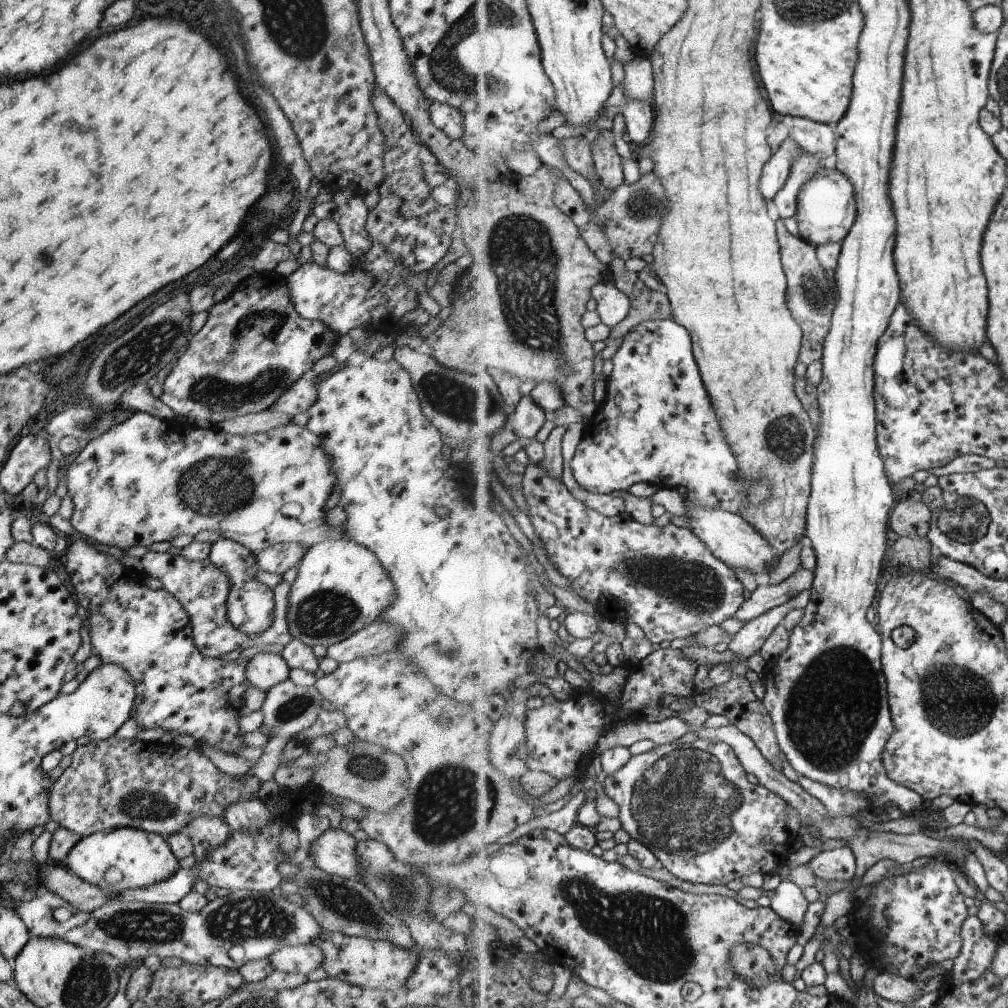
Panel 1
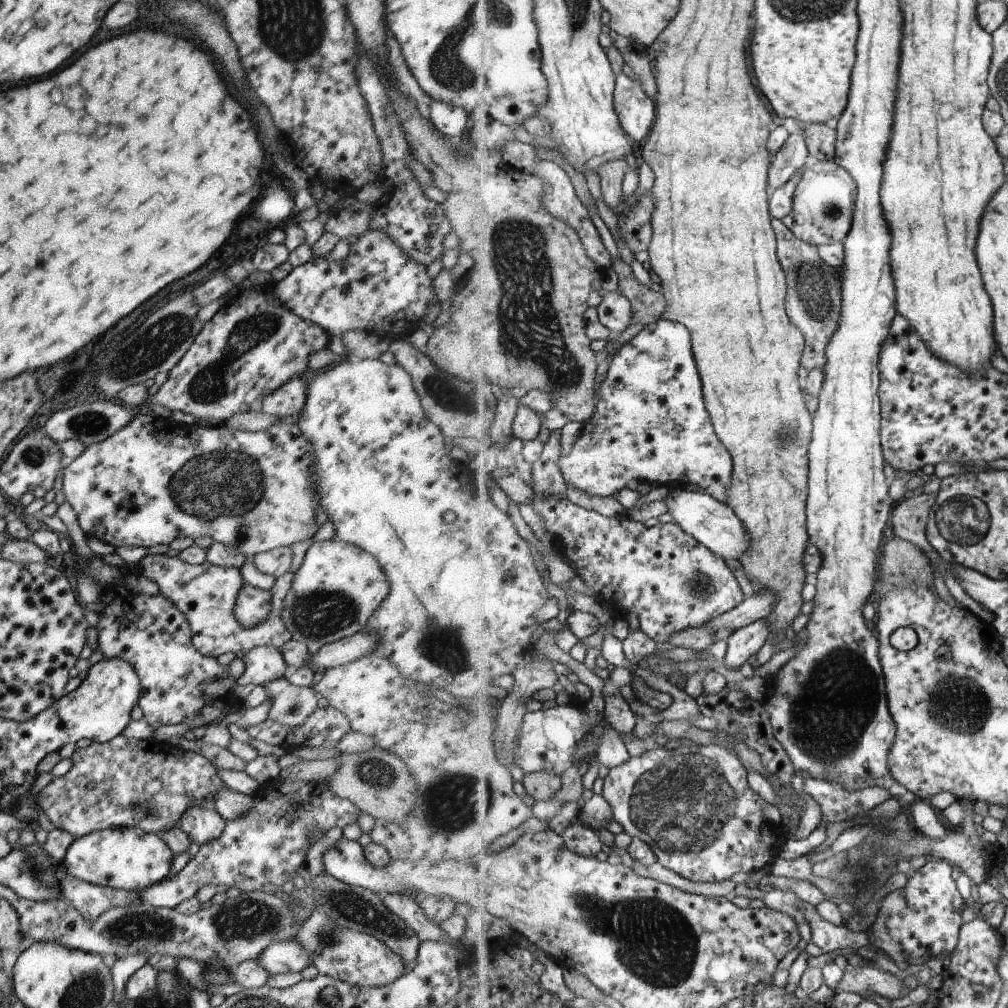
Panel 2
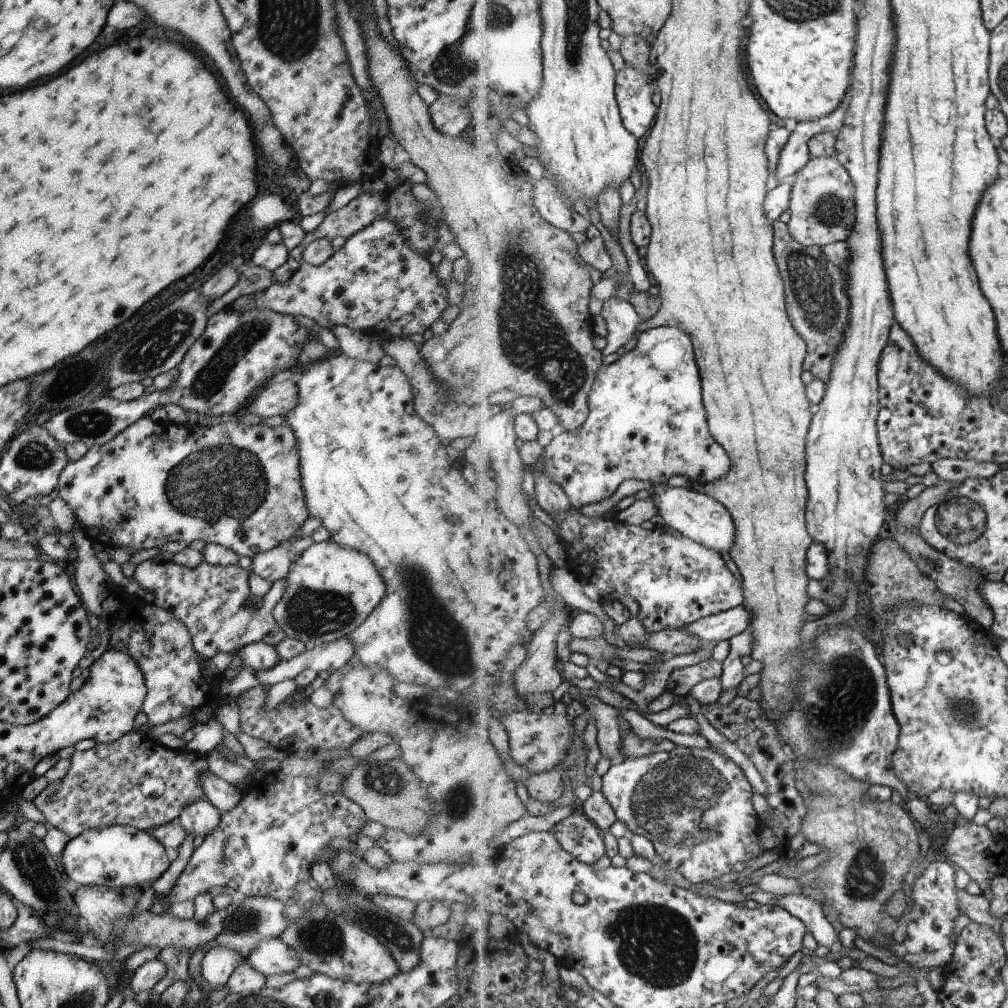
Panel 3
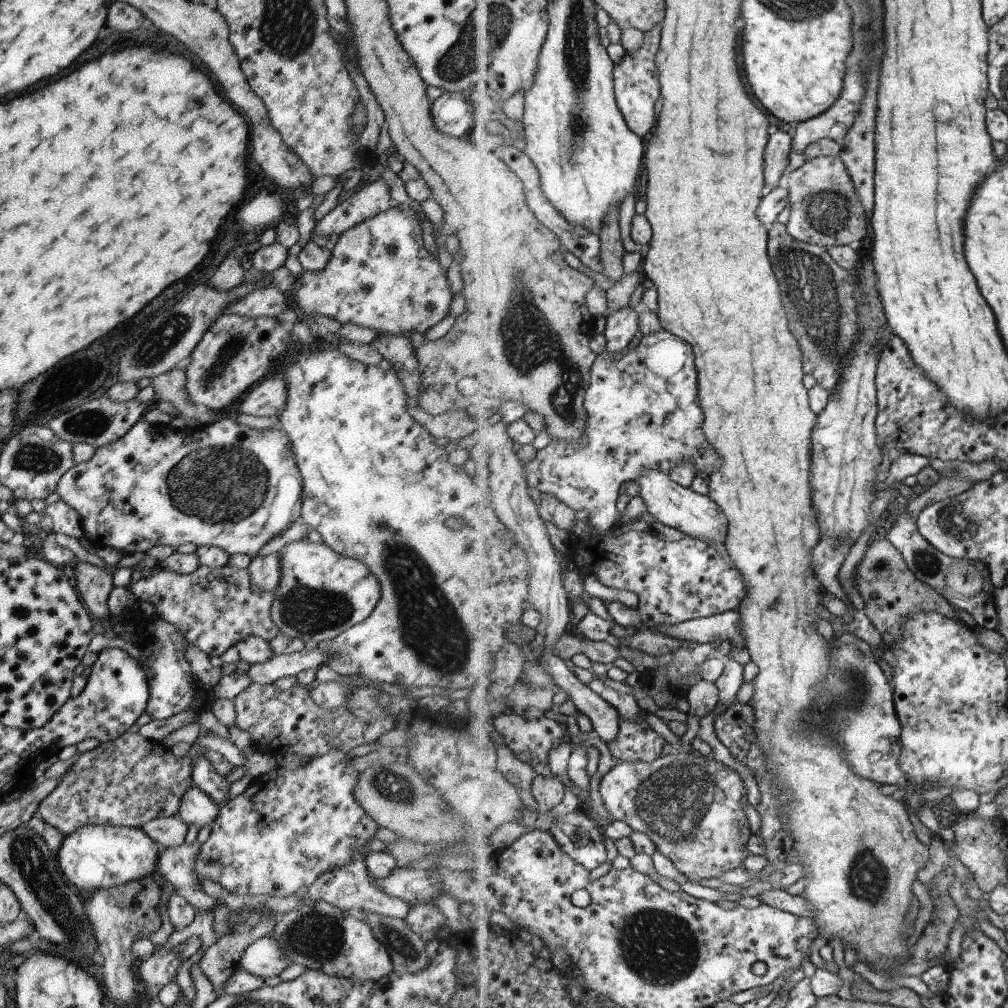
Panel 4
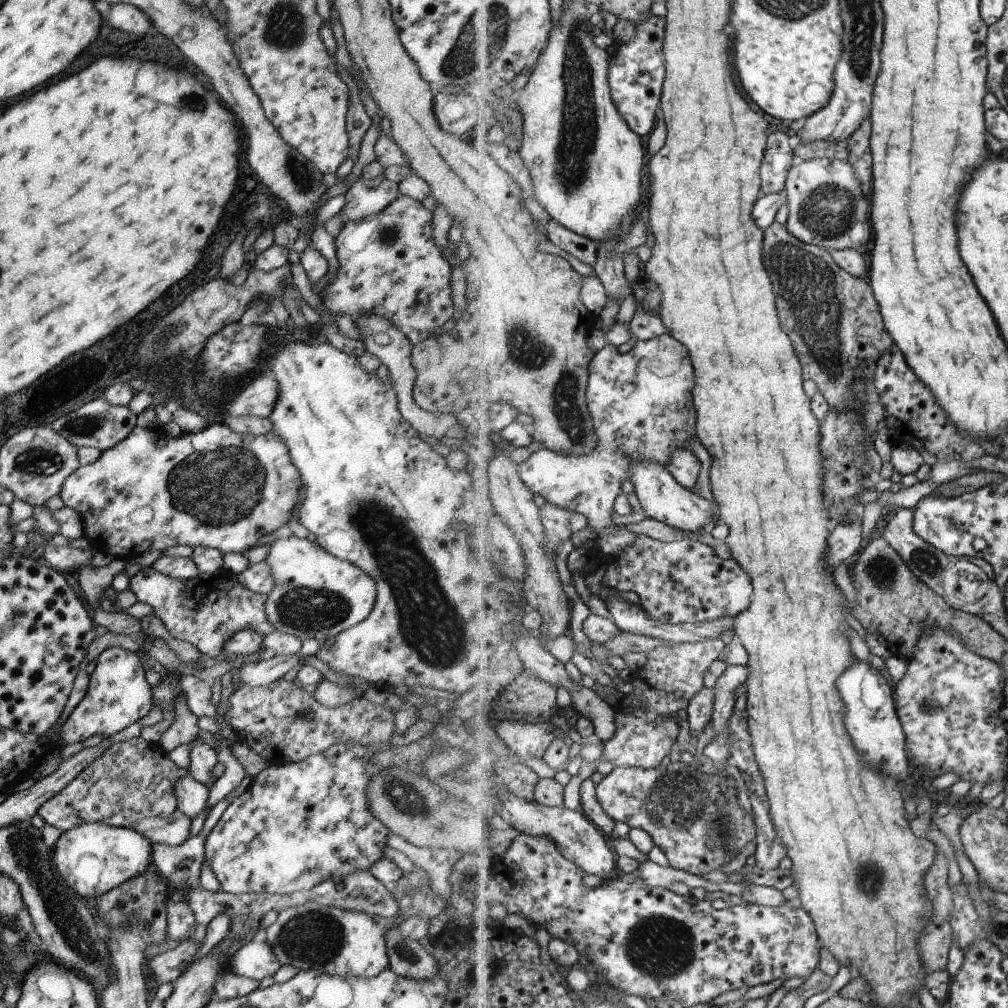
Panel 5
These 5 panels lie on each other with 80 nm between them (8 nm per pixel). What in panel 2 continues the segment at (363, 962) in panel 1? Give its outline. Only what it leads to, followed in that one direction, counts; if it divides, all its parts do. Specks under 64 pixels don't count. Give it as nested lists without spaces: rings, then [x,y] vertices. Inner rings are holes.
[[[312,910],[293,938],[309,954],[319,974],[360,987],[380,987],[397,980],[404,972],[402,958],[376,938],[359,931],[335,927],[321,910]]]

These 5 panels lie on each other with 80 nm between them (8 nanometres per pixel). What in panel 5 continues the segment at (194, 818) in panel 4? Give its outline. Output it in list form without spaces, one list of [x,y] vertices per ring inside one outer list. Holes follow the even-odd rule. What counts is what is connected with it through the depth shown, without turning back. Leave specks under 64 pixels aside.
[[[190,775],[173,782],[173,796],[175,796],[176,809],[190,820],[197,814],[205,812],[207,788],[201,782],[193,780]]]

